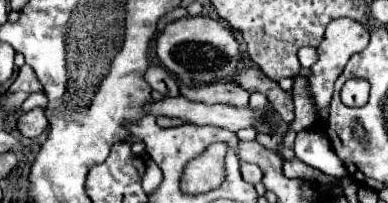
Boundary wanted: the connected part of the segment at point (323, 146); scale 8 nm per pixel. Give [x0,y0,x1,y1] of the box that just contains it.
[294,130,348,178]

